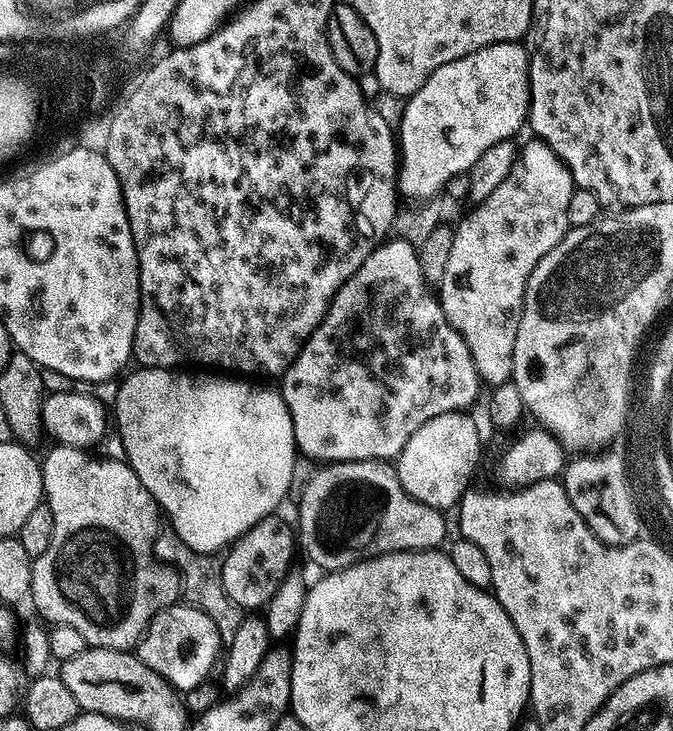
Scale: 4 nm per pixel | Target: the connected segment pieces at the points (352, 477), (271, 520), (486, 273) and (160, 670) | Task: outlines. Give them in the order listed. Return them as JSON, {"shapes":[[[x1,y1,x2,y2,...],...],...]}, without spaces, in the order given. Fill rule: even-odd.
{"shapes":[[[341,460,339,462,329,463,327,466,320,466,316,473,312,476,312,481,308,484,308,492,304,492,300,496,300,528,298,524,298,538,302,540,304,552,317,564,318,567,324,568,325,573,339,572,342,568,348,568,352,564,358,564,362,560,381,555,386,552,416,552,422,548,439,549,440,544,444,540,444,535,448,532,448,524,444,521,445,513,439,508,431,508,422,502,418,502,414,498,410,498,410,494,406,494,406,490,402,490,402,482,398,482,398,474,395,467,386,460],[340,539,348,548,335,548,332,540]],[[273,514,264,516,257,524,250,526,250,530,232,541,223,553,224,565,219,565,218,580,237,608,260,610,271,602,291,569,288,567,292,564,292,538,294,542,293,525,291,528,280,514]],[[531,138,519,149,512,169,502,182,481,204,475,205,472,213,454,228,454,246,446,262,446,274,438,286,438,299,450,326,466,342,474,360,474,366,485,385,509,383,512,379,514,342,518,338,521,309,530,274,538,262,568,232,570,227,566,209,570,207,570,194,574,187,572,171,564,165,552,147,539,138]],[[177,602,171,608,163,608,155,618,149,622,148,629,140,637,138,645,138,655,140,661,146,666,153,668,163,680,168,681,173,688,181,693,187,694,191,688,196,688,208,676,208,671,216,664,222,652,222,641,220,629,214,626,214,622,200,608,193,608,187,602]]]}

